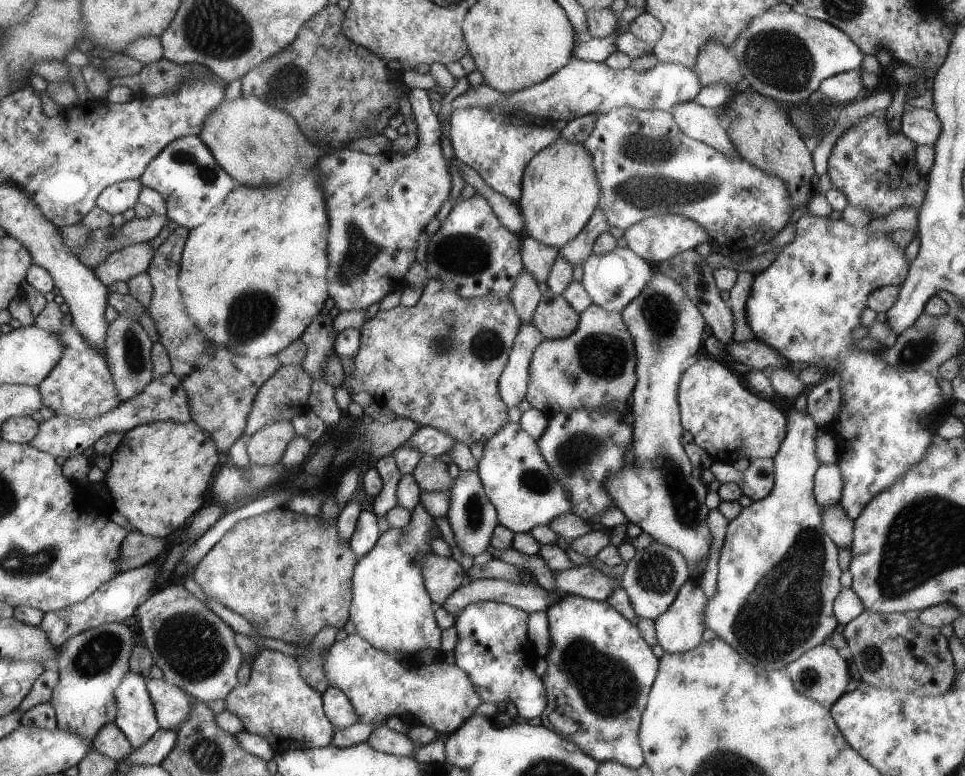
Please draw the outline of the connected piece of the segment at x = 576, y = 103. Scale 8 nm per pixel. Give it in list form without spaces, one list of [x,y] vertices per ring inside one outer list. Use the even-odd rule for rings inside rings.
[[[575,59],[537,85],[518,90],[507,96],[507,110],[511,115],[533,115],[548,121],[568,122],[591,113],[606,113],[619,107],[637,110],[667,111],[674,104],[691,100],[701,88],[696,72],[671,63],[657,63],[645,72],[609,68],[604,62]]]

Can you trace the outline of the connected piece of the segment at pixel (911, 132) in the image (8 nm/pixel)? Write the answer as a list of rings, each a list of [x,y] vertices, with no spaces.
[[[910,107],[900,117],[900,130],[913,142],[934,146],[940,131],[940,122],[932,109]]]

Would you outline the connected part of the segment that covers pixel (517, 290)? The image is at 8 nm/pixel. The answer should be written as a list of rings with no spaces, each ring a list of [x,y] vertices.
[[[525,269],[516,274],[513,289],[508,294],[514,304],[521,323],[529,323],[537,306],[540,294],[537,281]]]

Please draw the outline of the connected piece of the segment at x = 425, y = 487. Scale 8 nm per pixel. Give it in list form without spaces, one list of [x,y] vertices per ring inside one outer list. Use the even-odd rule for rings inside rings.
[[[428,454],[421,455],[412,470],[413,478],[421,491],[448,492],[454,476],[449,474],[445,462]]]

